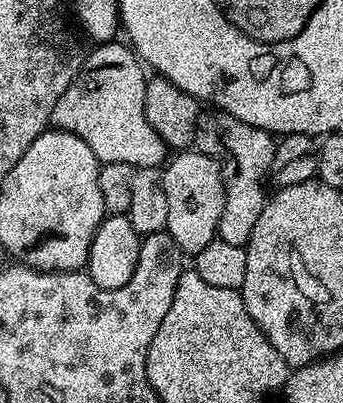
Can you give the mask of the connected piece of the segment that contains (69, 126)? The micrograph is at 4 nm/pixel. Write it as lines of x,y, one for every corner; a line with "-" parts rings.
97,43
96,49
83,57
80,72
54,106
51,127
82,138
101,164
126,162
135,169
160,168
170,149
158,138
158,130
146,122
145,65
127,43
116,43

